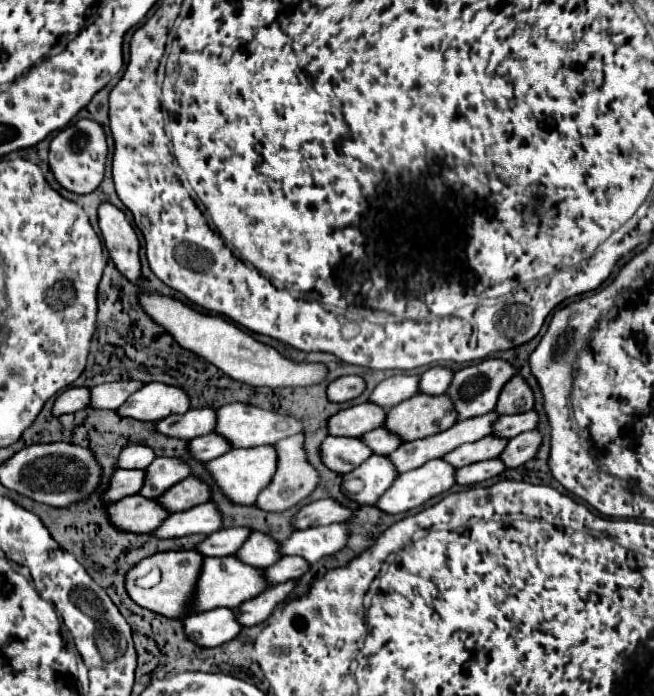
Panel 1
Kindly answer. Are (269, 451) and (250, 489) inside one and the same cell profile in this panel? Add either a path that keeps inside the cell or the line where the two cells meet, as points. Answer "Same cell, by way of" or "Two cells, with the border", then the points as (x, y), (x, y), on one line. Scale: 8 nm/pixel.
Same cell, by way of (264, 470)

